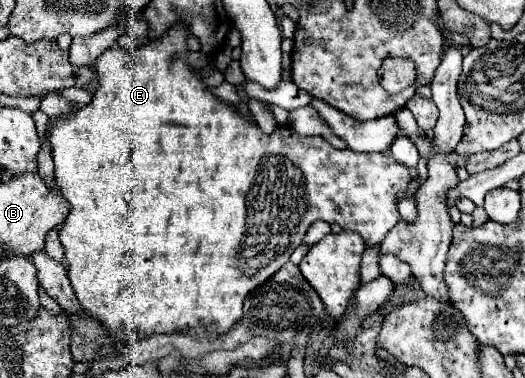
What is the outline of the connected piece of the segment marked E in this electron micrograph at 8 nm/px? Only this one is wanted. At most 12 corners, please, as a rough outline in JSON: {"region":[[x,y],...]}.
{"region":[[188,22],[50,124],[82,308],[224,334],[312,222],[378,246],[408,168],[264,134]]}

